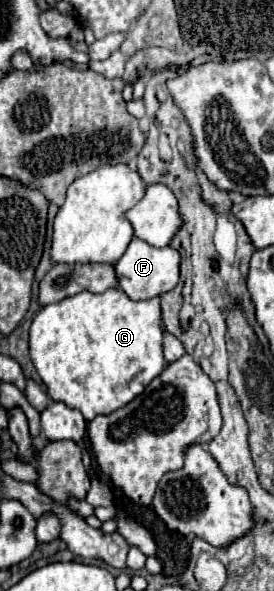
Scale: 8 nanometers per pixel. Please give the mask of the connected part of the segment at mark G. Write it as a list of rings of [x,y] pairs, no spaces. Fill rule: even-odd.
[[[112,288],[104,294],[80,292],[64,298],[62,302],[48,304],[32,320],[30,356],[52,400],[80,410],[86,422],[100,414],[112,414],[140,396],[168,364],[162,356],[160,298],[134,302],[120,288]]]

